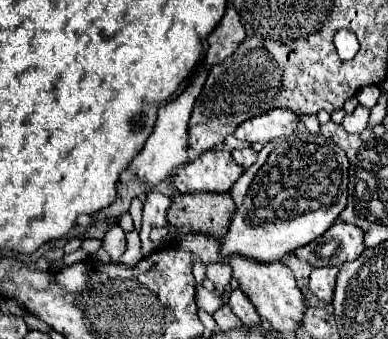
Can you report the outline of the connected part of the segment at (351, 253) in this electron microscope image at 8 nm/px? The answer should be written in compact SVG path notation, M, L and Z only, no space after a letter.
M335 222L325 236L319 236L313 244L297 248L293 256L305 260L313 268L323 268L341 266L347 260L355 260L363 250L363 232L353 224Z

